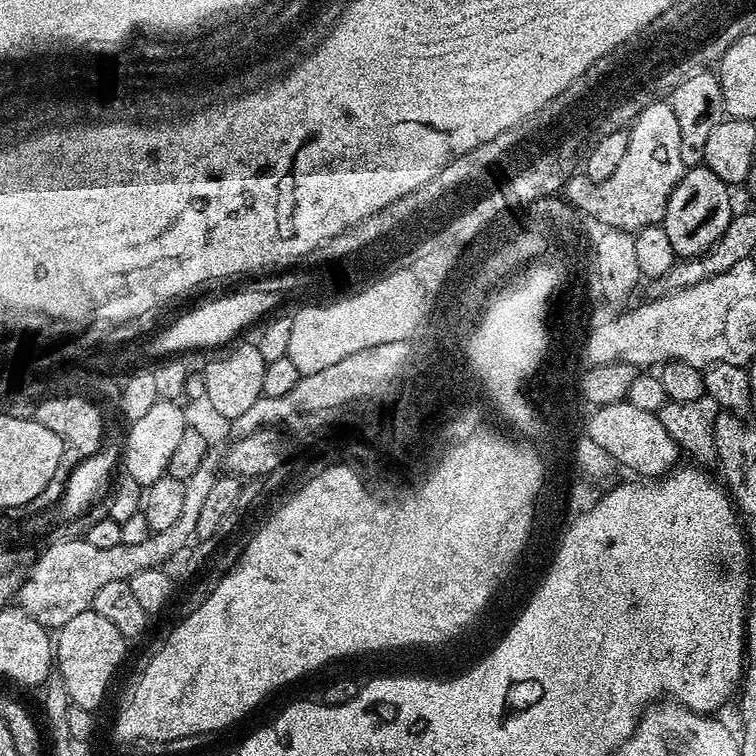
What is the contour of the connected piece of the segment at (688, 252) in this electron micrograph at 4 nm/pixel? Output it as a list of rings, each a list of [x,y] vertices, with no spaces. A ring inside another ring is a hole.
[[[706,166],[689,167],[680,177],[666,202],[662,221],[666,238],[670,238],[677,257],[700,256],[724,233],[734,215],[732,196],[728,192],[731,192],[730,186]]]

